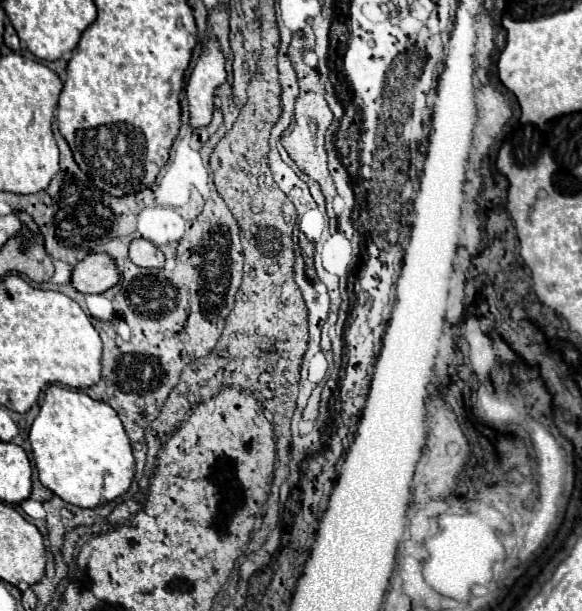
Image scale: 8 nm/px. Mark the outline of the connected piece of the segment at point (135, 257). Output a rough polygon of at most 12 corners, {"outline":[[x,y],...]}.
{"outline":[[148,240],[130,244],[130,260],[140,268],[162,268],[164,254]]}

